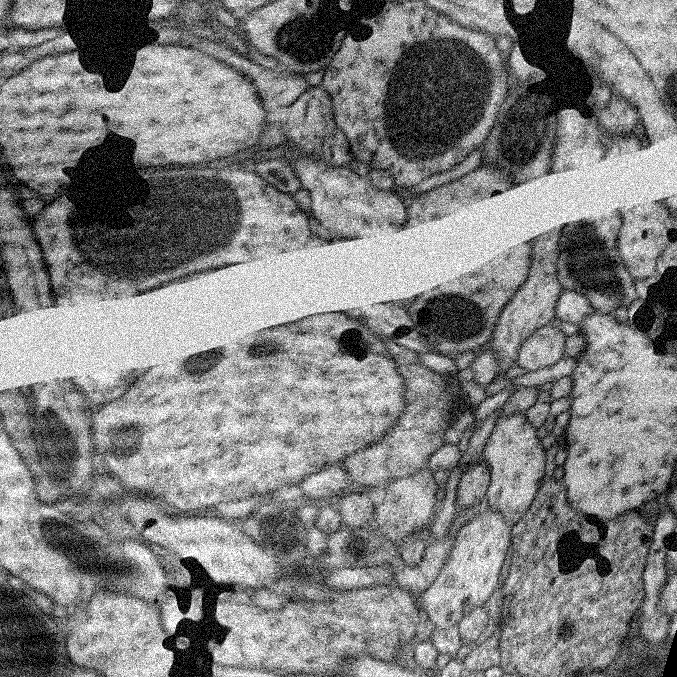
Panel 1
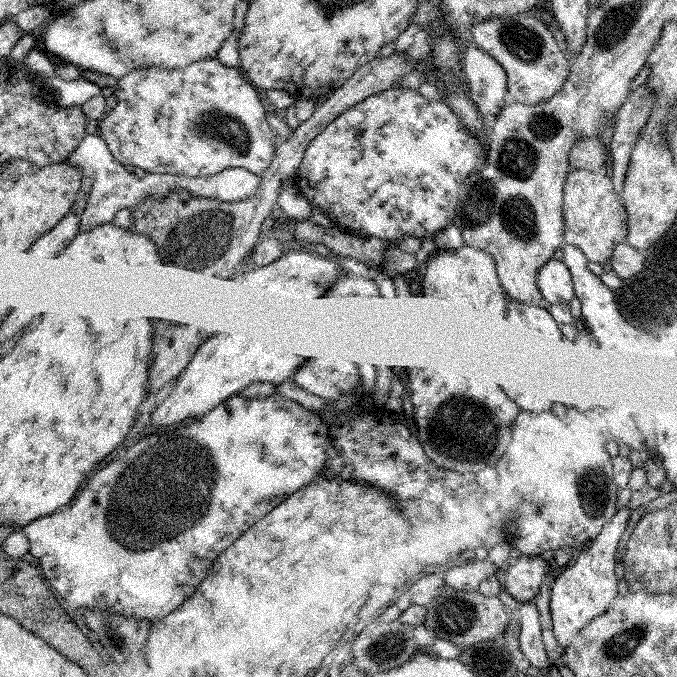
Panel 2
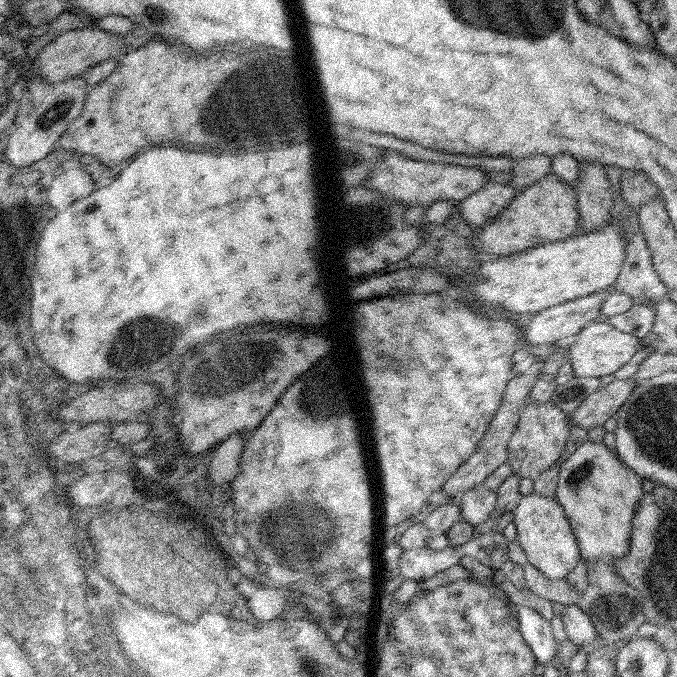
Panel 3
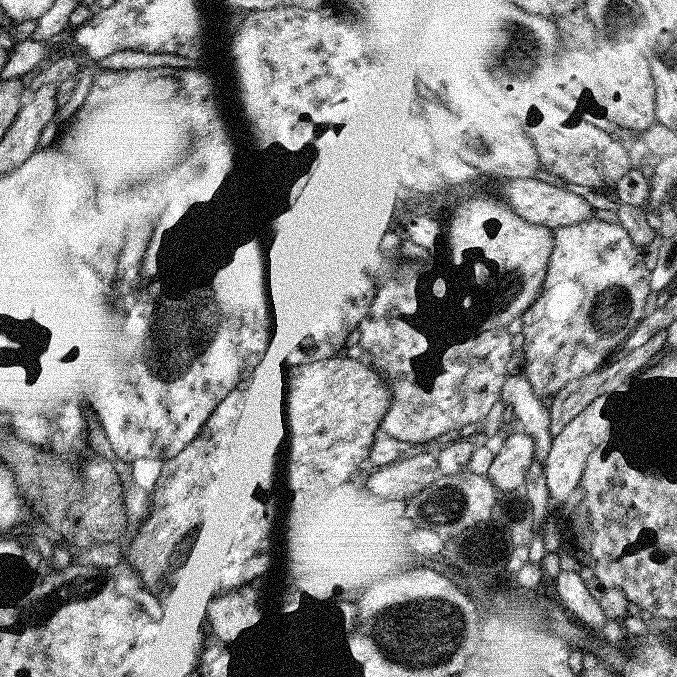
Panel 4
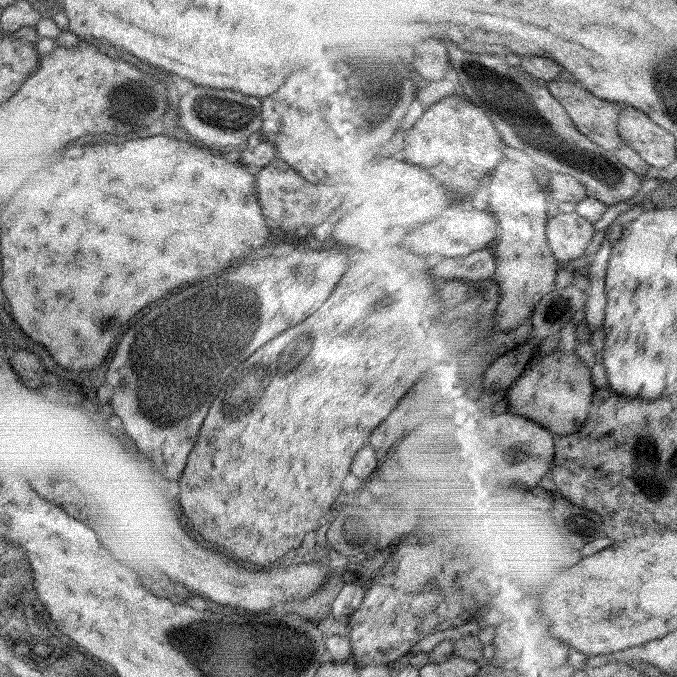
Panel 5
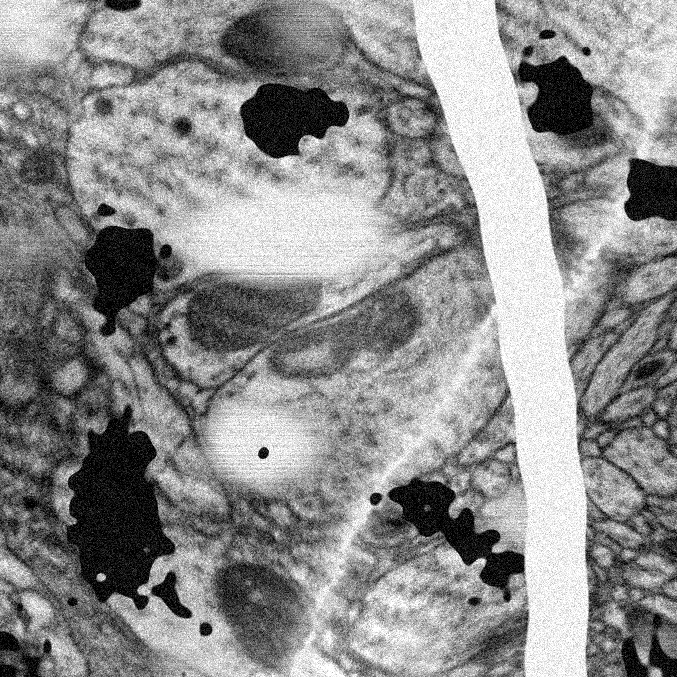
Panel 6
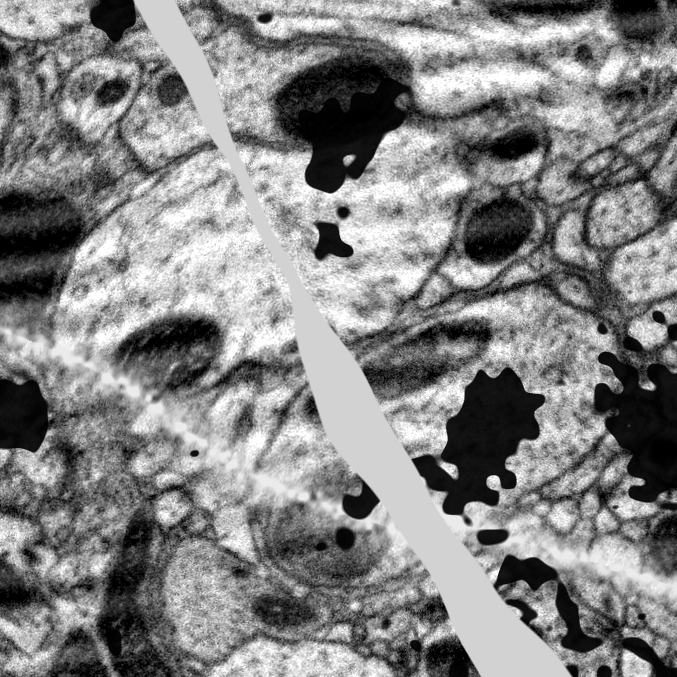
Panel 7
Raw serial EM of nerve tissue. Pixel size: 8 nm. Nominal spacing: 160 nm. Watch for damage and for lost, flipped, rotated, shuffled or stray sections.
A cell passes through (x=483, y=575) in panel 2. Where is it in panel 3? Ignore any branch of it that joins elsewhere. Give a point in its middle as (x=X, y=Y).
(x=480, y=504)

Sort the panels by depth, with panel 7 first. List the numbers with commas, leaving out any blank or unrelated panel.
7, 3, 6, 5, 1, 2, 4

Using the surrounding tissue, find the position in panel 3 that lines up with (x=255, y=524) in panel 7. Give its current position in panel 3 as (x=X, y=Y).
(x=243, y=488)

